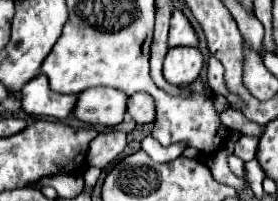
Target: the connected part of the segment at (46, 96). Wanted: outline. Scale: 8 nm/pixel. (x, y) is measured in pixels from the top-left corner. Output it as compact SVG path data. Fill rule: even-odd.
M45 74L29 80L21 88L21 108L31 116L49 116L63 120L73 112L77 96L65 96L49 90Z

